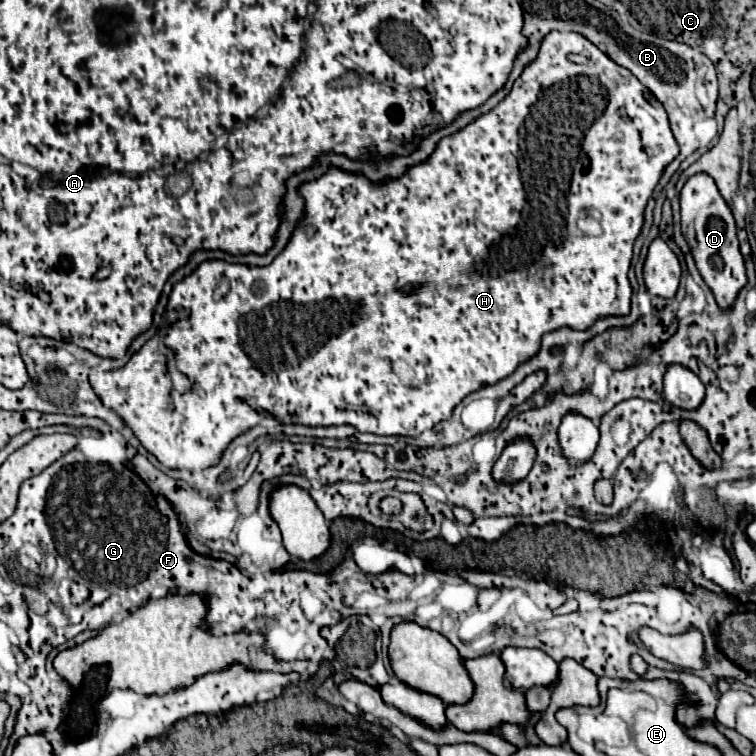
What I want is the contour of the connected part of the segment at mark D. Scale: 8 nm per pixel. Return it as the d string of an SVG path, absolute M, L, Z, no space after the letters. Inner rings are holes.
M694 174L686 180L680 192L680 212L682 212L682 234L692 250L692 256L704 282L714 292L720 308L730 308L740 288L746 284L746 270L744 258L738 248L734 216L708 174Z

